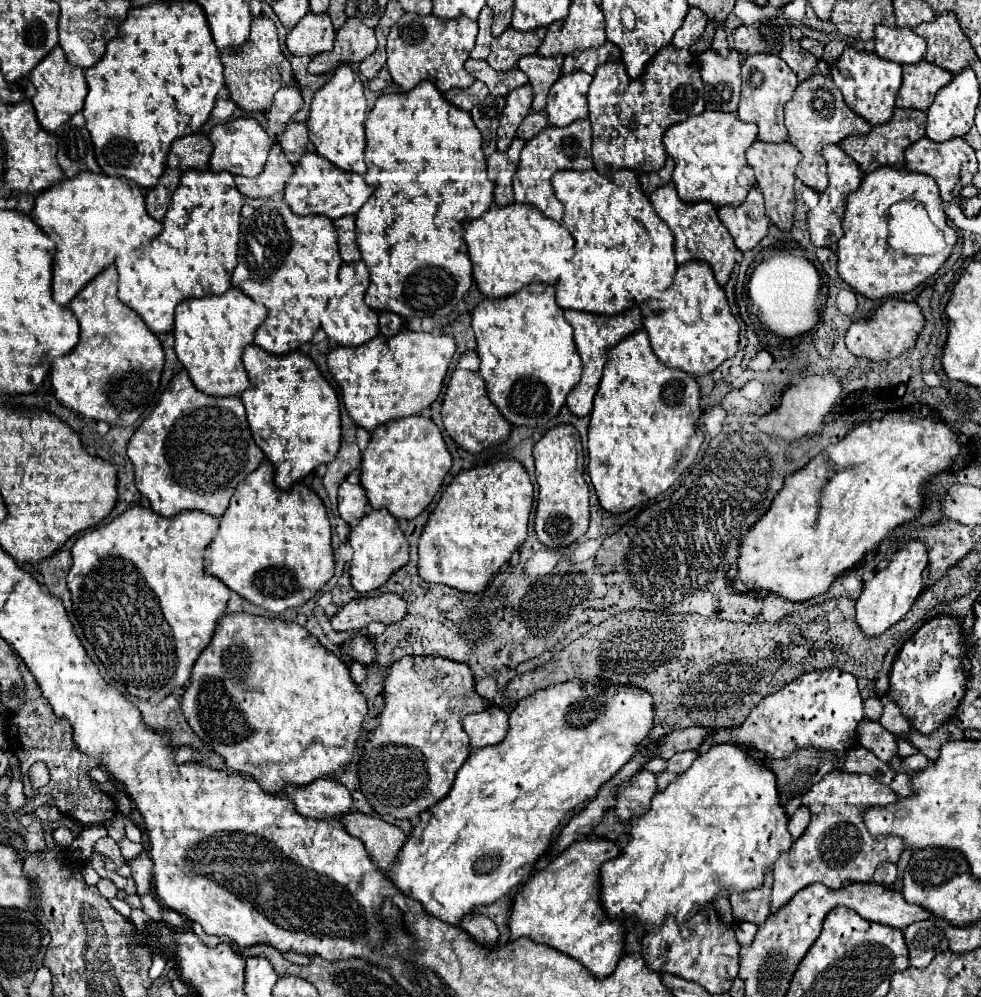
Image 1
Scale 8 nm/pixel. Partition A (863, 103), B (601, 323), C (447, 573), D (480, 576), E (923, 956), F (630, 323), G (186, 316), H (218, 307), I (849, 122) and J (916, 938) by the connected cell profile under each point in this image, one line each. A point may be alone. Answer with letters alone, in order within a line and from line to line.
A
B F
C D
E J
G H
I

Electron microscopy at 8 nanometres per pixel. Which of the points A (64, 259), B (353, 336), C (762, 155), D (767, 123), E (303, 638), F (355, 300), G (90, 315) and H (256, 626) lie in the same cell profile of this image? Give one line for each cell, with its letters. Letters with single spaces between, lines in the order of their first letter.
A
B F
C
D
E H
G

